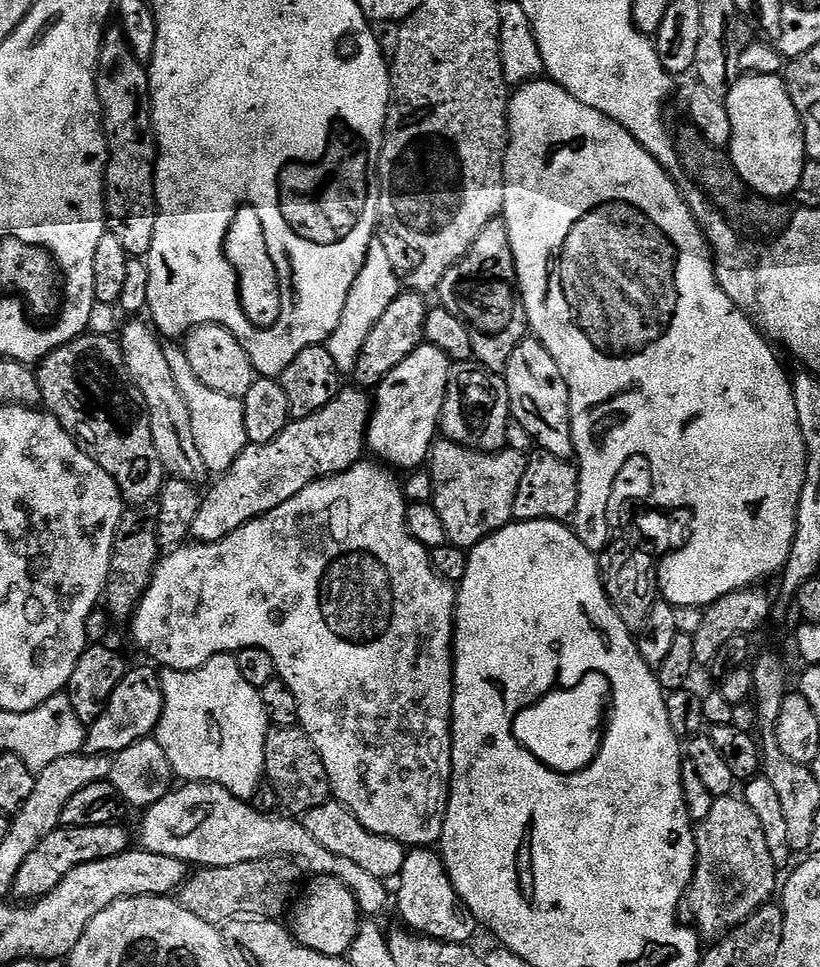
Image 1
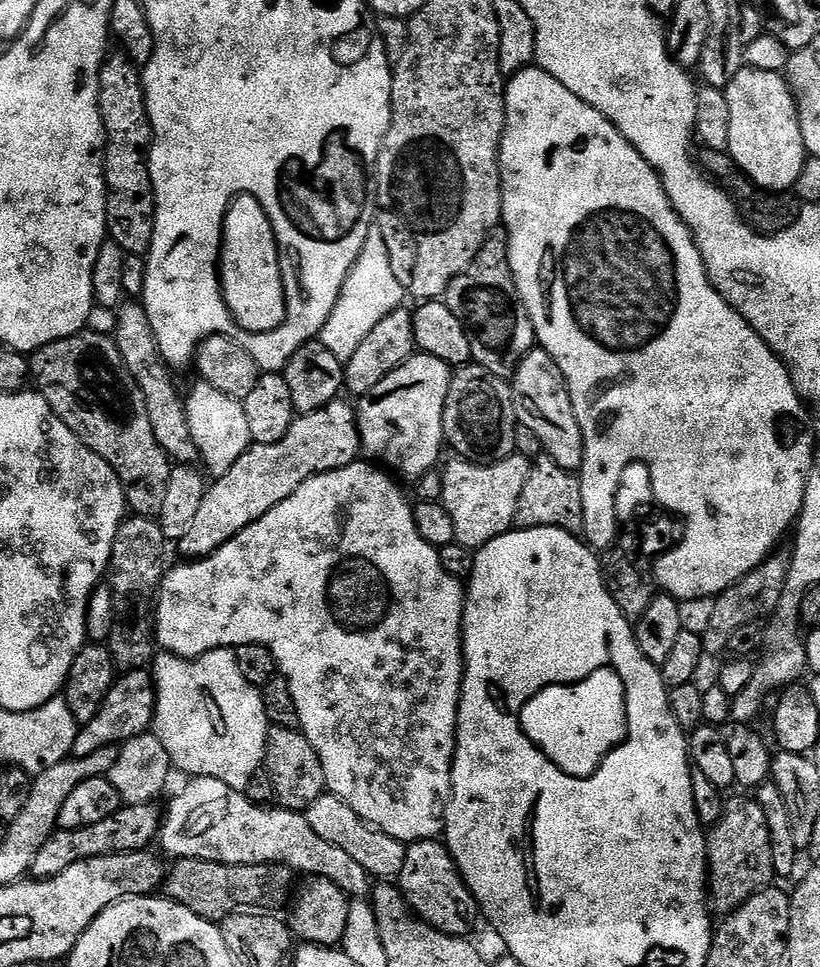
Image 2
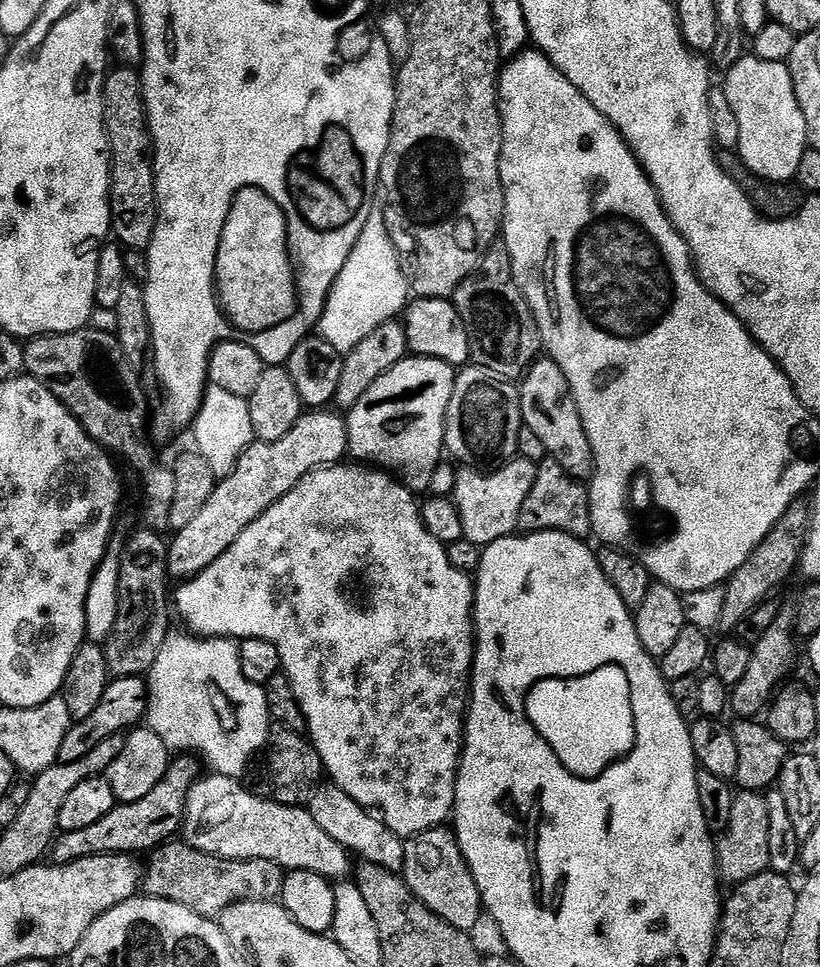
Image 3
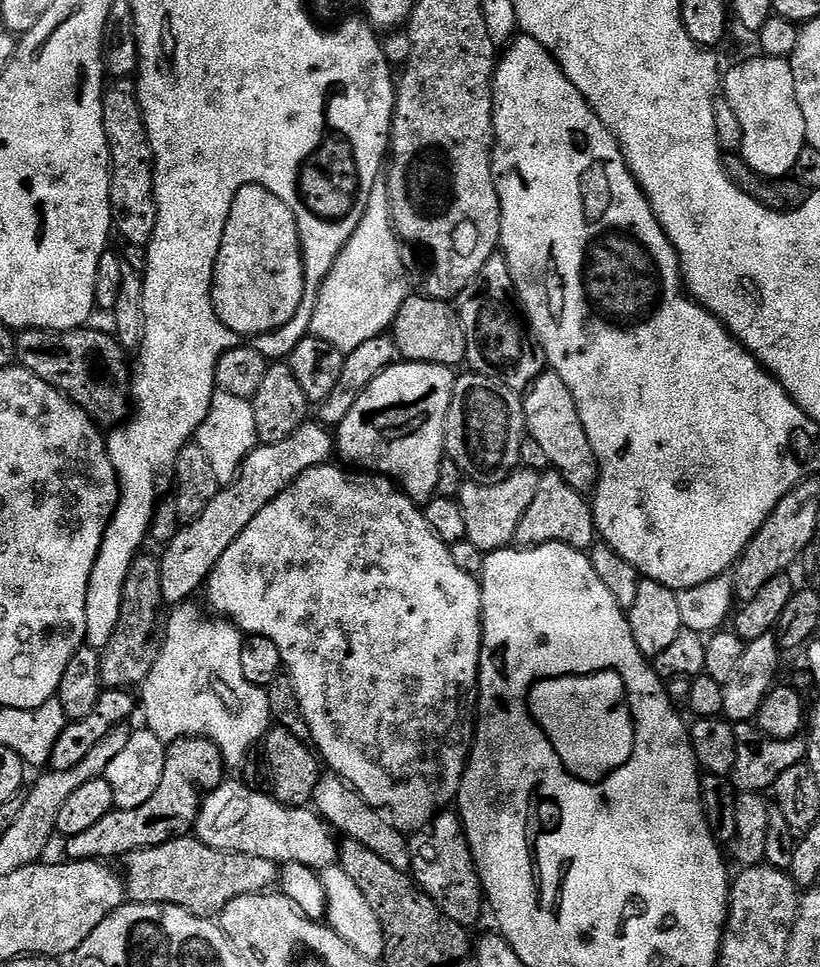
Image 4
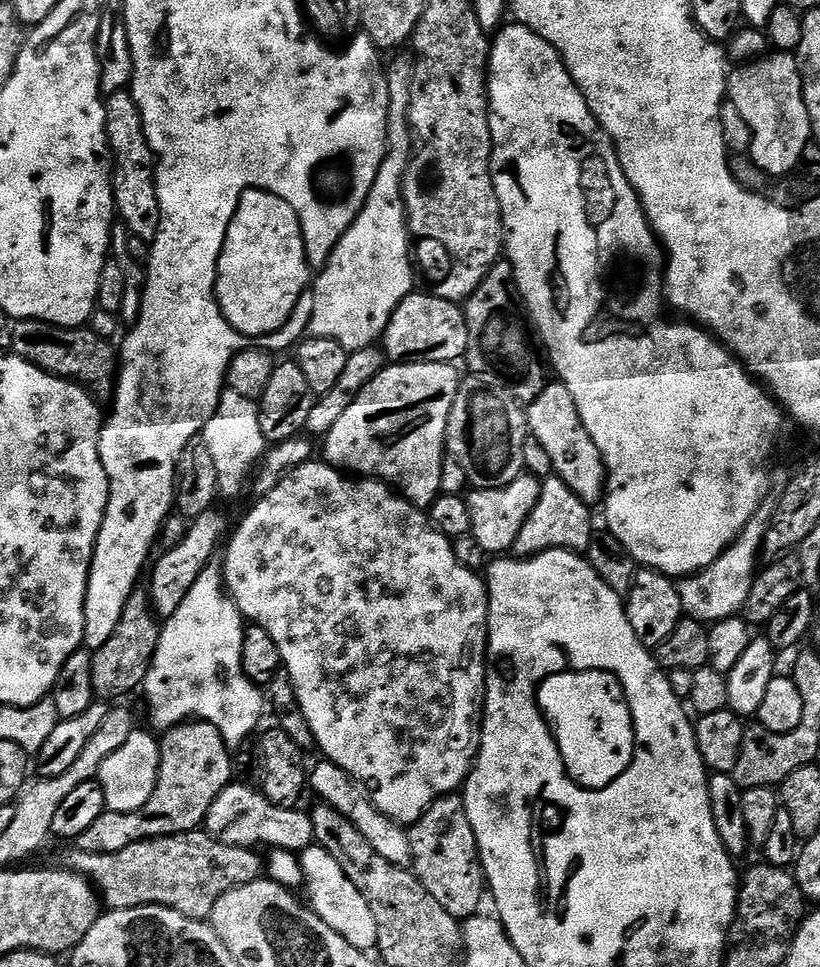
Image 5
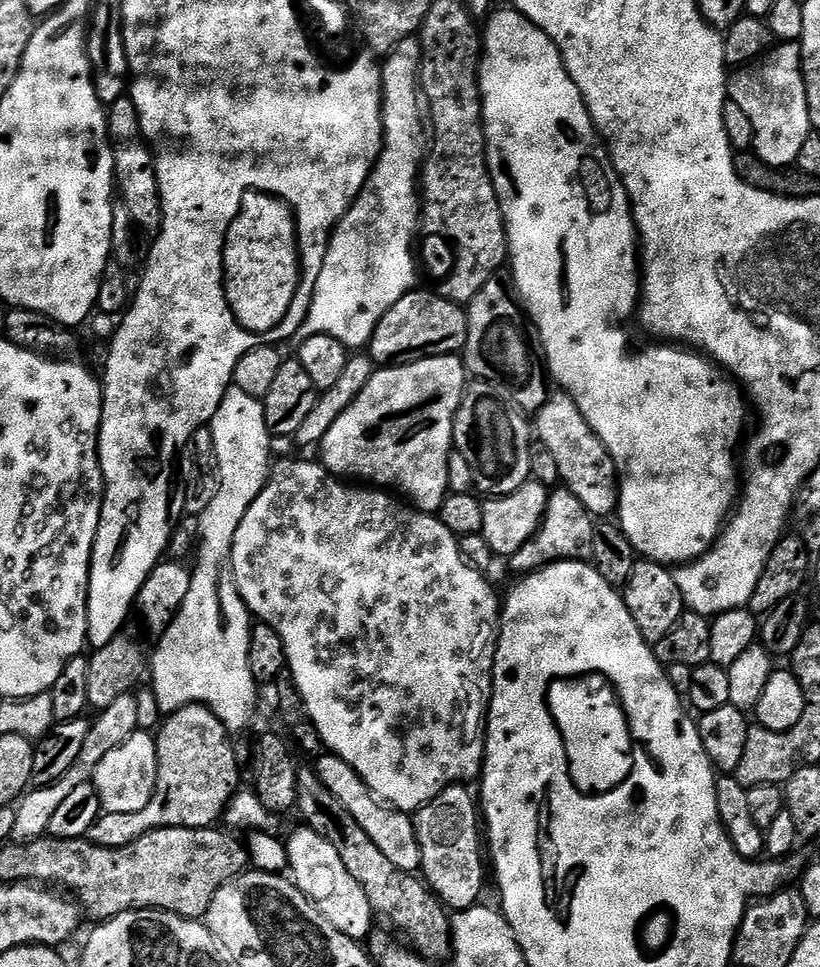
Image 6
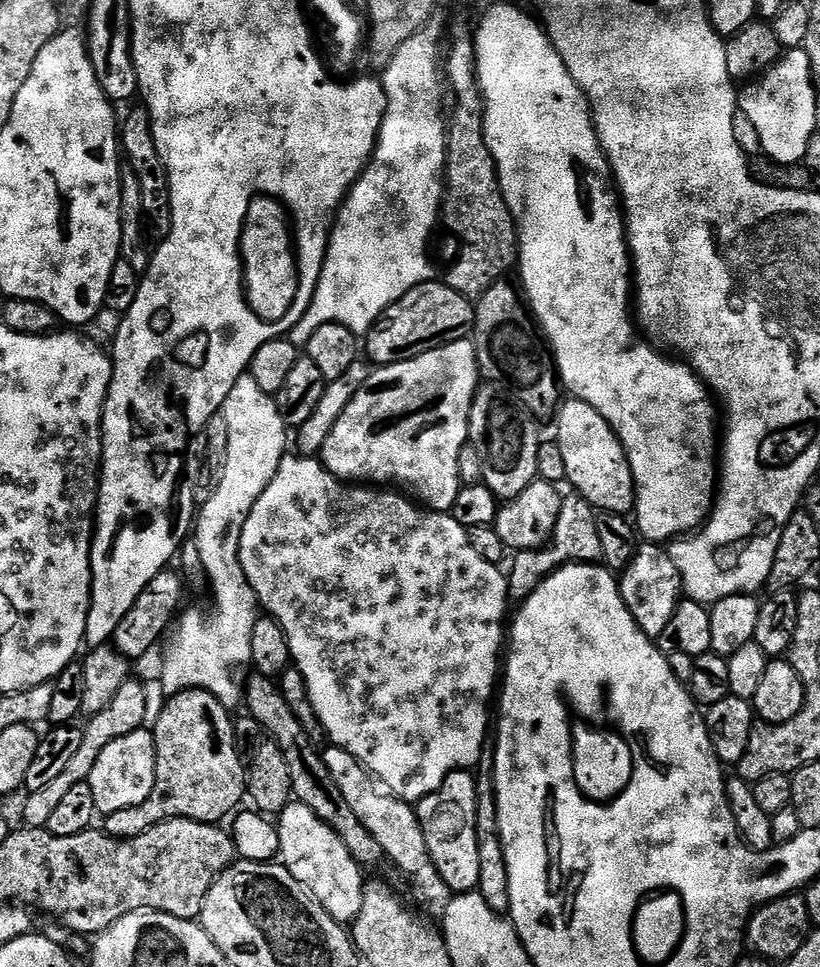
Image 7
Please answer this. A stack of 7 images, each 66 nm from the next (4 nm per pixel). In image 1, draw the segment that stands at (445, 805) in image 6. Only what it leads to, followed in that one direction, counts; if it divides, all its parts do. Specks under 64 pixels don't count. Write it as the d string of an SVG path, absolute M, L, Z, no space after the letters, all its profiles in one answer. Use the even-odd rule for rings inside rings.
M428 846L413 847L402 866L396 886L397 888L394 888L394 904L395 907L396 904L400 907L400 916L408 923L405 925L411 931L428 936L432 940L441 940L447 944L468 944L475 938L478 925L474 914L461 902L460 895L454 890L444 865L444 857L440 855L439 851Z

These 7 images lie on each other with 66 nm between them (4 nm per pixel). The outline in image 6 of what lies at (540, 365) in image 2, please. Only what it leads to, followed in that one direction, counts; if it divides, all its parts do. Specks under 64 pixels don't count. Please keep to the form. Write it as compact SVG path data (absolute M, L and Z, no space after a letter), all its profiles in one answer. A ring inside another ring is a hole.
M567 394L549 395L548 401L534 416L534 432L539 443L554 459L558 461L558 474L563 487L569 488L591 512L593 517L608 518L617 511L620 502L620 490L618 487L618 473L614 458L606 450L606 446L594 434L594 430L586 422L583 413Z

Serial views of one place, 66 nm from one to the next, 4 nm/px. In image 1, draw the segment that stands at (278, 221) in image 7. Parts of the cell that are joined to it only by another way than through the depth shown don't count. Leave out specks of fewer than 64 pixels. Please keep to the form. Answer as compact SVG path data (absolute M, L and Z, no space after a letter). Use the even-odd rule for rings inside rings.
M241 205L227 232L224 252L239 278L239 296L243 312L256 328L269 328L281 316L280 276L277 274L271 248L266 246L265 227L252 205Z

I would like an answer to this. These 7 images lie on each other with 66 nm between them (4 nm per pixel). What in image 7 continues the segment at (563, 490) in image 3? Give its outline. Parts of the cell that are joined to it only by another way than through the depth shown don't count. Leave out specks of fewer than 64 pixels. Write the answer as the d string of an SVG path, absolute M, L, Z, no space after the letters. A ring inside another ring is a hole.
M572 494L561 503L558 522L554 526L552 539L535 552L518 552L511 557L512 569L507 569L508 599L523 602L532 591L552 572L566 564L596 564L602 554L602 542L598 538L597 509L587 504L581 496Z

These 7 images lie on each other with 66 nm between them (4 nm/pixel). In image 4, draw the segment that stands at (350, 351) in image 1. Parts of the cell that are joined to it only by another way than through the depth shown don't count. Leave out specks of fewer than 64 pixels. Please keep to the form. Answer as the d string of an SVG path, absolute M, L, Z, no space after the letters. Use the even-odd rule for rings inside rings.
M377 182L370 194L366 214L362 214L362 222L358 222L358 230L354 230L350 242L346 242L342 254L338 254L330 274L321 282L320 291L316 293L311 335L347 353L354 350L354 346L362 346L362 342L385 335L391 329L398 310L410 295L399 243L401 241L392 222L388 189Z

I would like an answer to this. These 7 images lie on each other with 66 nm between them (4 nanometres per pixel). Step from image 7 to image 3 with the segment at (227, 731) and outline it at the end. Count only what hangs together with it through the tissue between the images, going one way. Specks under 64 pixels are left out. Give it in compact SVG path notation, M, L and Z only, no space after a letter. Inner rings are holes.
M192 758L173 759L162 782L158 782L158 786L154 786L154 790L150 790L146 798L138 798L138 802L133 804L117 803L116 808L106 814L106 818L86 826L86 830L57 835L50 849L51 859L57 864L69 864L87 856L122 856L148 851L151 853L169 843L175 837L172 835L175 832L177 835L183 829L188 795L202 776L199 767L201 768L201 765Z

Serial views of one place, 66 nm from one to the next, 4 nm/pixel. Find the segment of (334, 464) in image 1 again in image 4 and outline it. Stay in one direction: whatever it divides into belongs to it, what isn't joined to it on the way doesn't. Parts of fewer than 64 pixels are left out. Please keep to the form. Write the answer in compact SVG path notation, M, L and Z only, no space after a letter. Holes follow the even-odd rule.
M306 422L297 432L290 434L290 438L277 444L257 443L255 450L244 459L236 479L223 485L214 502L202 510L198 519L185 523L163 549L164 556L161 555L159 561L165 605L179 606L191 601L192 595L207 585L208 575L242 530L246 530L246 526L250 526L250 522L254 522L254 518L302 473L329 463L333 459L331 456L334 456L333 433L319 422Z

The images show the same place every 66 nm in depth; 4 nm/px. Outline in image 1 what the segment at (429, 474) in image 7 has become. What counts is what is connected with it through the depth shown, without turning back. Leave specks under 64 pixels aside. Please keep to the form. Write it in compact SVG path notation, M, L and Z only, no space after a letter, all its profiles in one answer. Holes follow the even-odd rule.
M425 342L380 383L374 392L372 419L368 422L366 437L367 447L376 455L373 457L377 461L393 469L416 470L423 465L420 464L423 460L425 463L429 459L432 446L438 439L440 415L453 372L448 356Z

